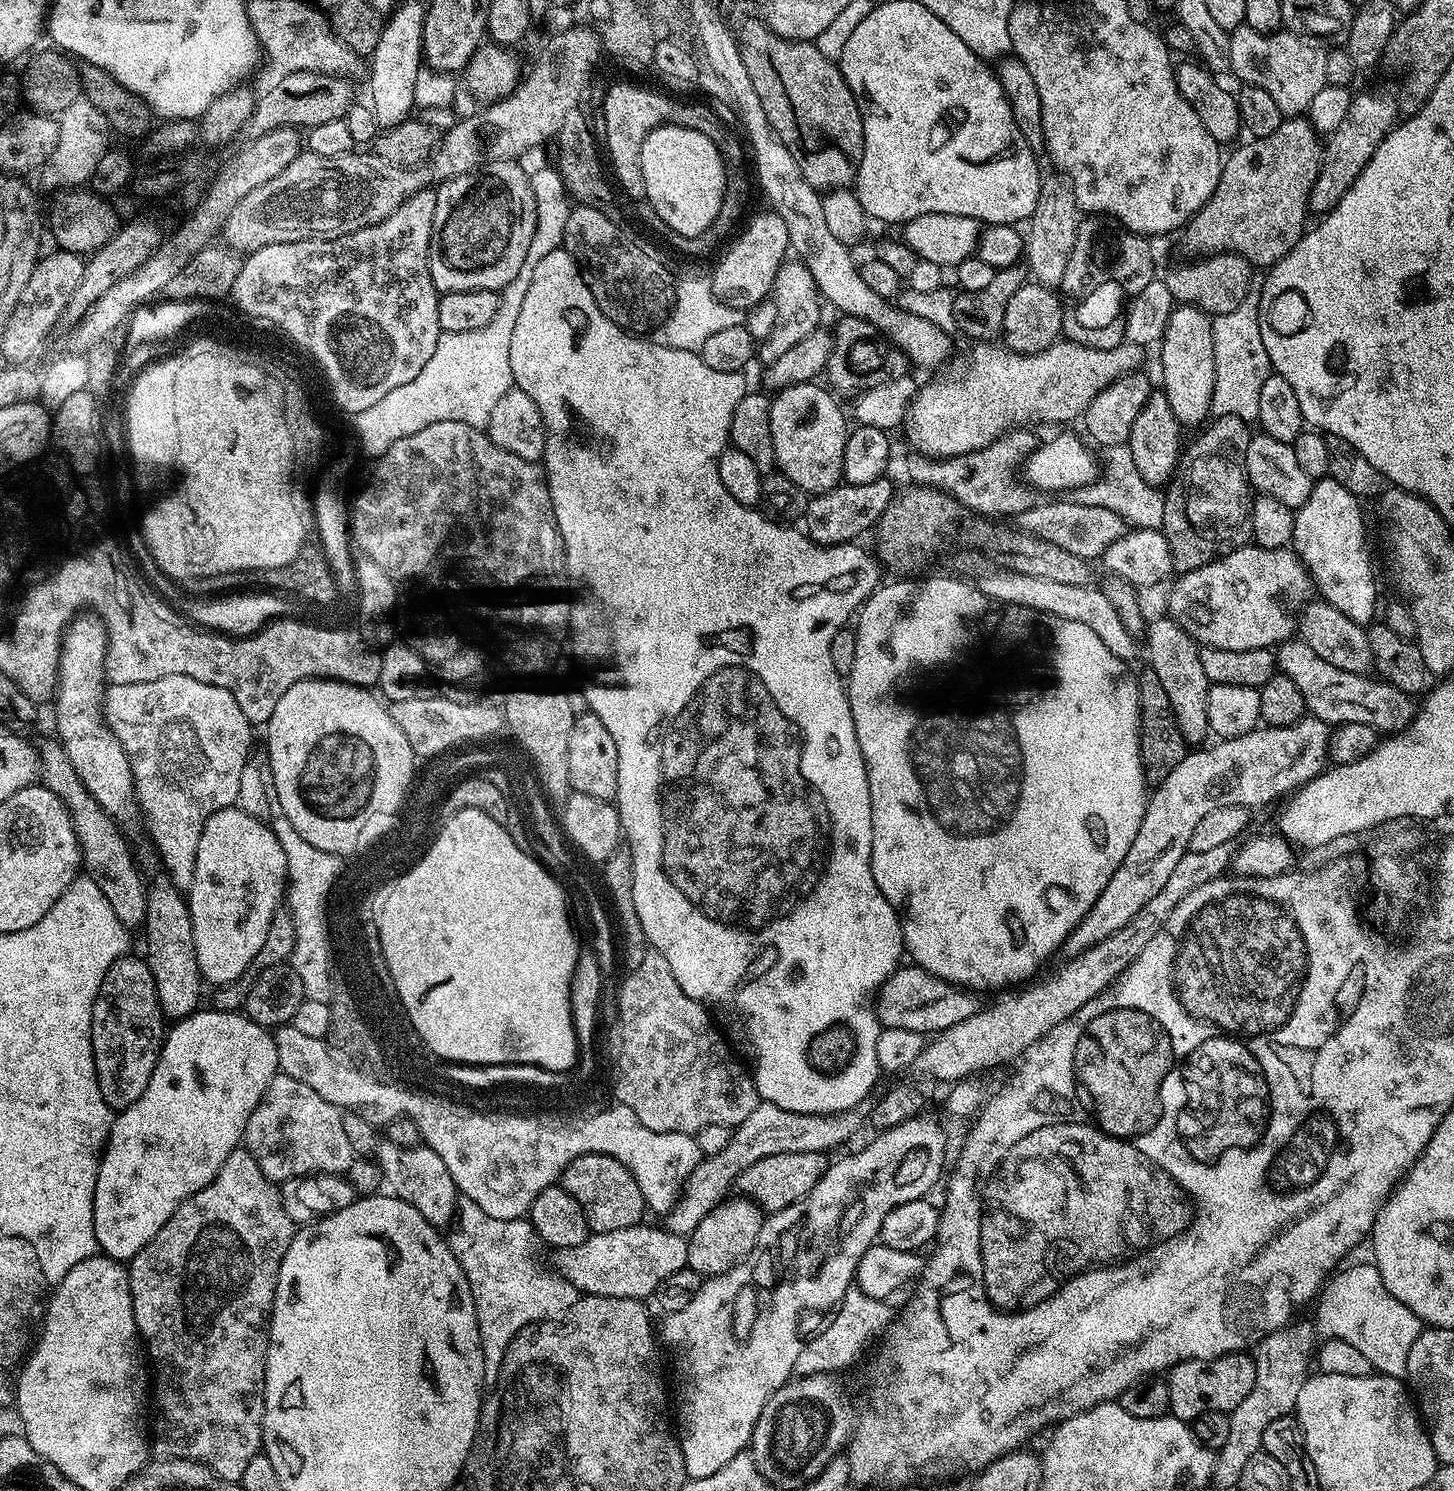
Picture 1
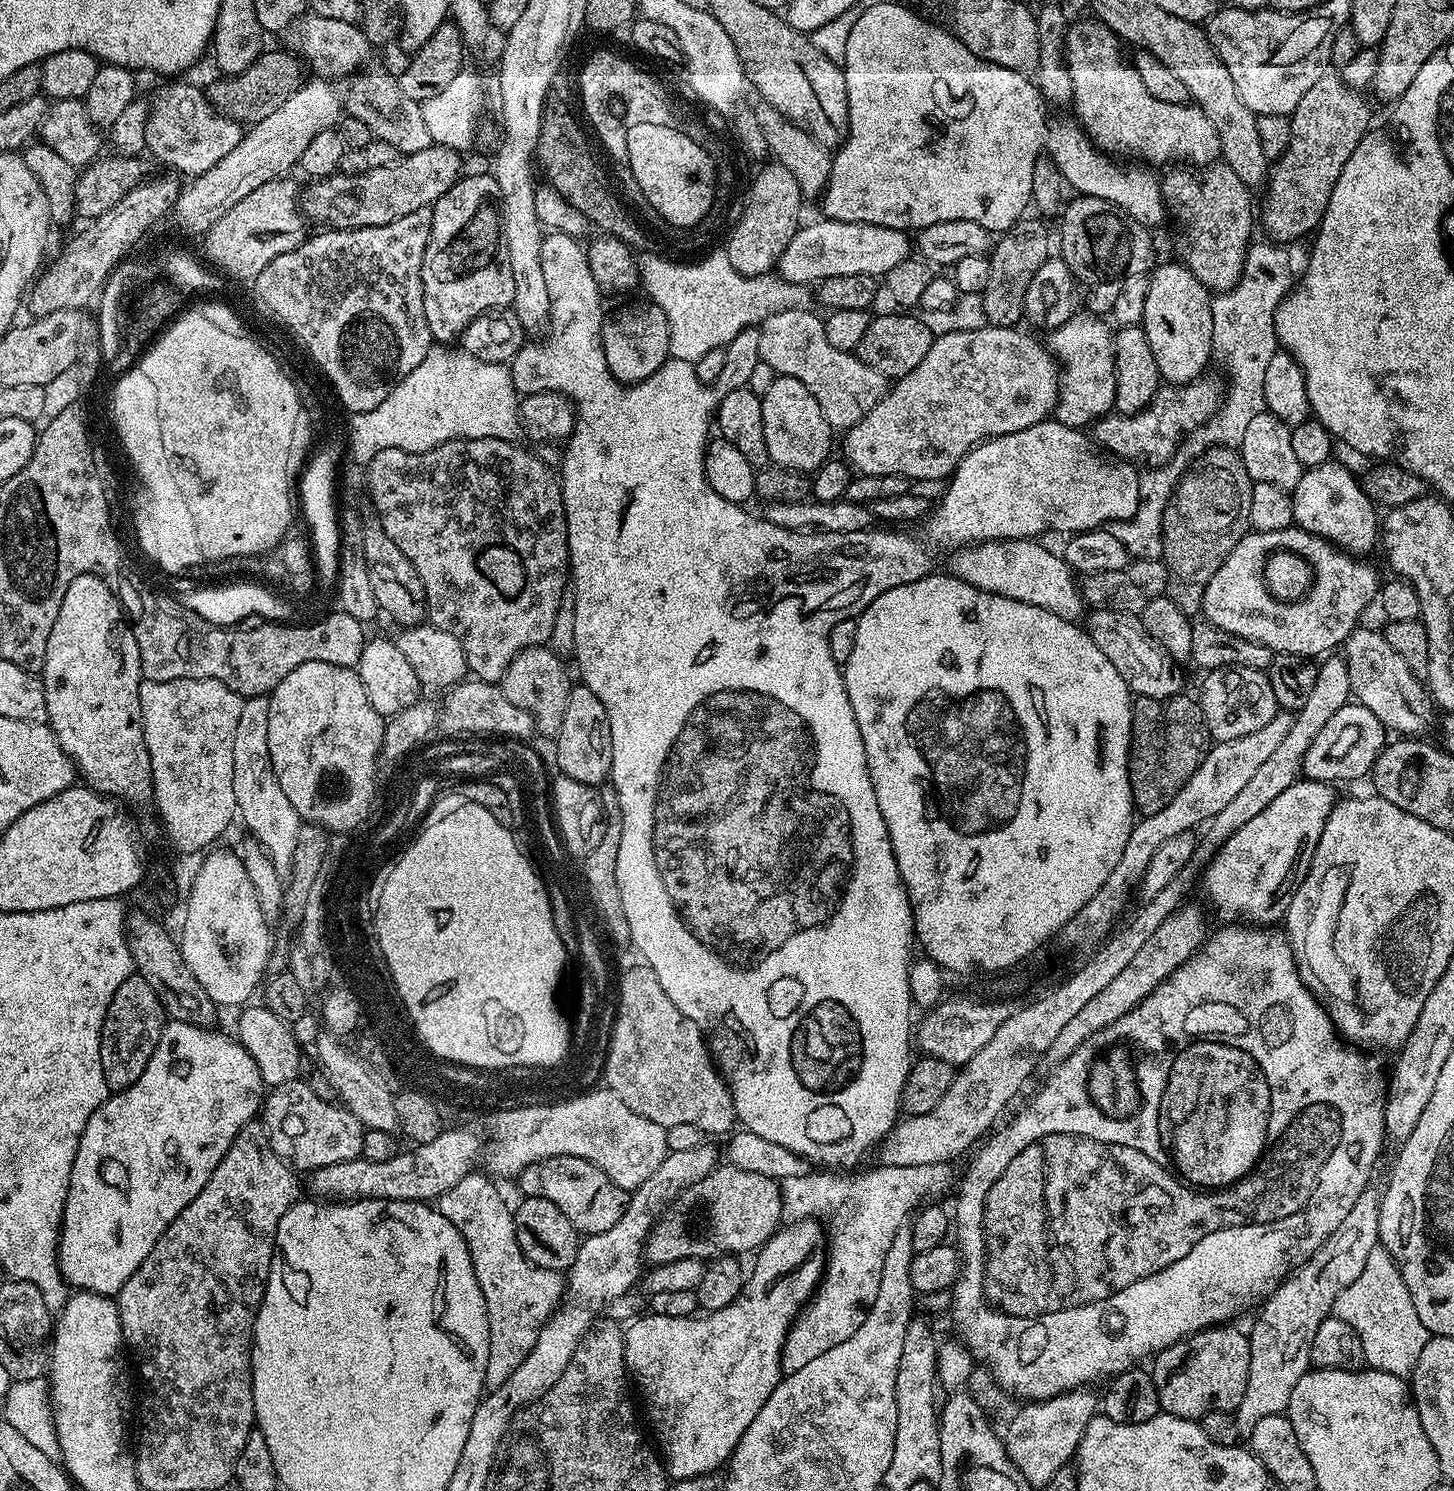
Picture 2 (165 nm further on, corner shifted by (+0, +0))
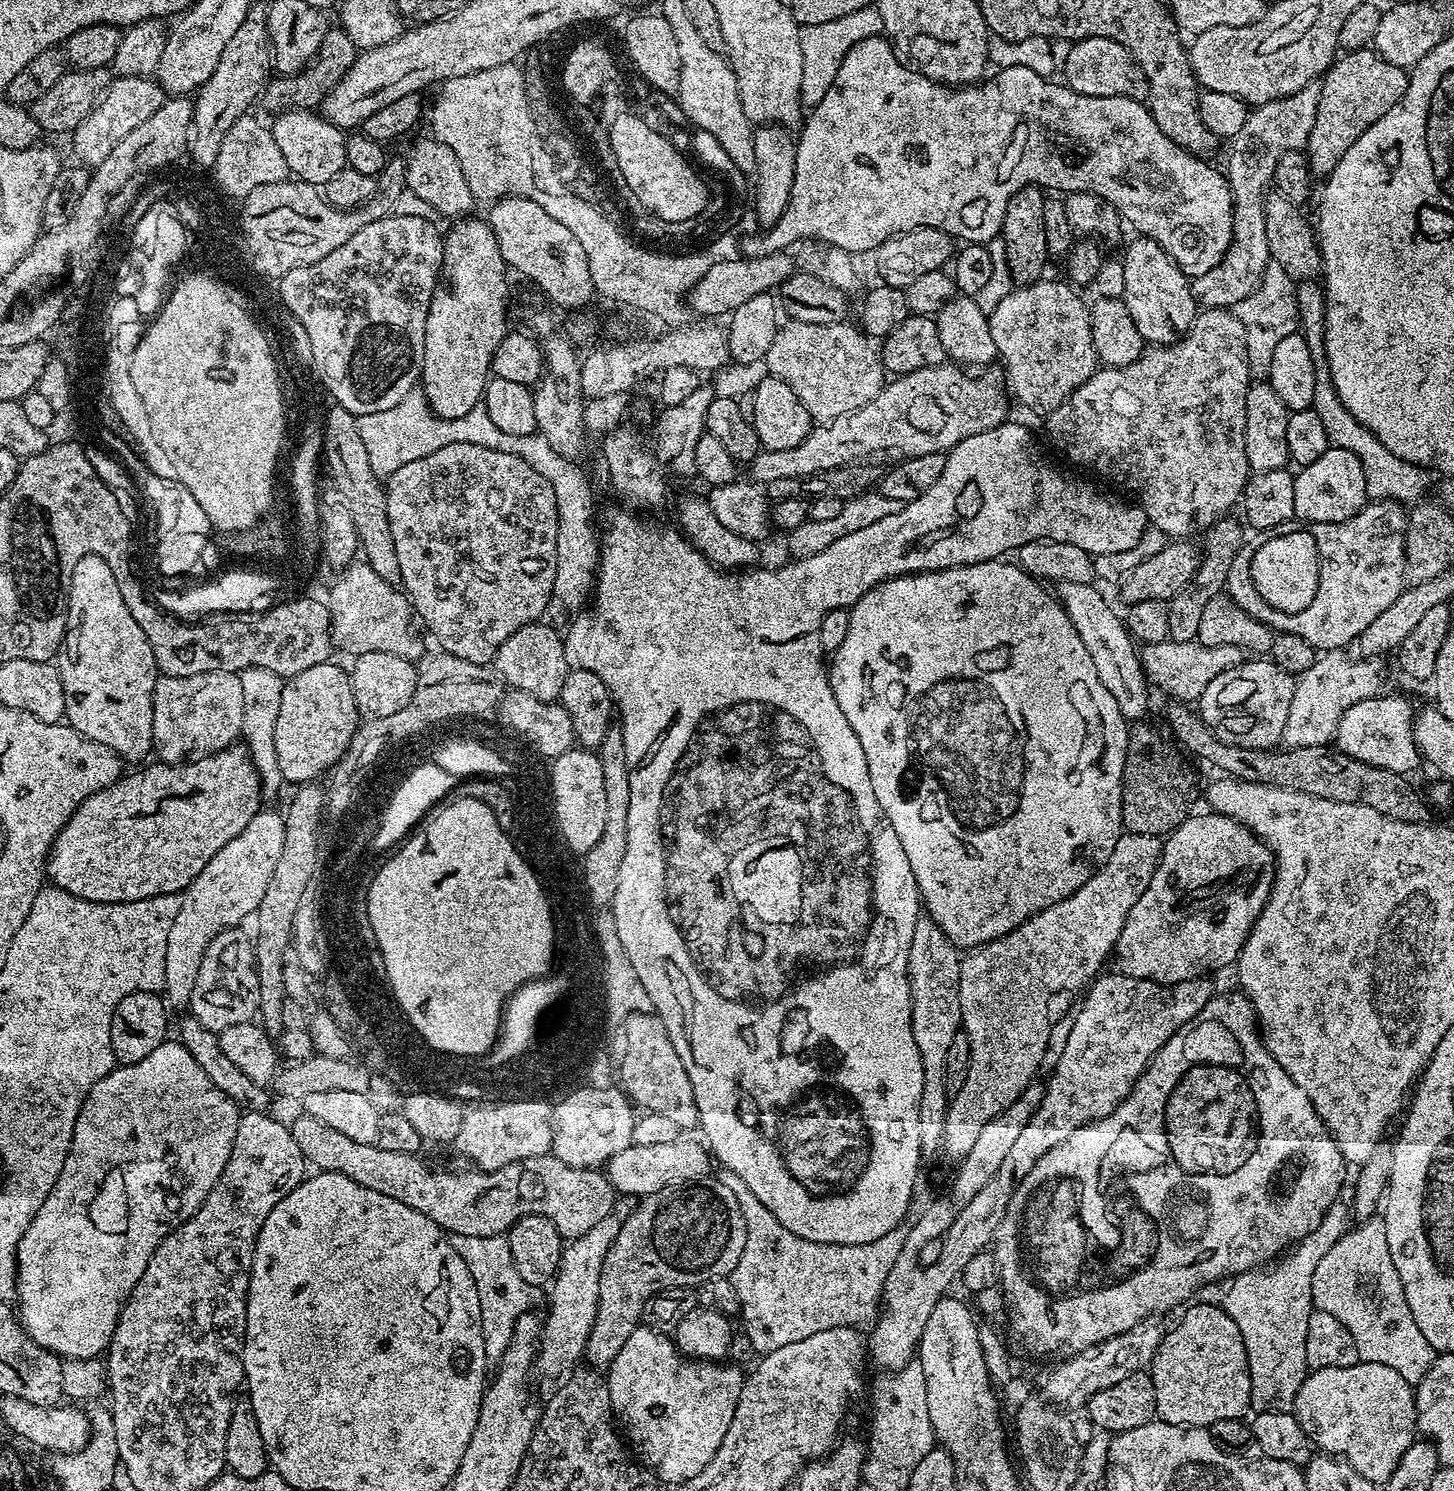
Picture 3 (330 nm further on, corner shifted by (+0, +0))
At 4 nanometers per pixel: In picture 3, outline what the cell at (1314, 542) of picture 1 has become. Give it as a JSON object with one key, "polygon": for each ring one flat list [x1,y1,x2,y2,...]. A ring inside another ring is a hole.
{"polygon":[[1329,446,1322,458,1303,465,1295,473,1295,477,1294,510,1297,521,1309,524,1346,522,1369,503,1366,494,1366,474,1362,474,1362,462,1358,462,1358,458,1350,454,1350,450]]}

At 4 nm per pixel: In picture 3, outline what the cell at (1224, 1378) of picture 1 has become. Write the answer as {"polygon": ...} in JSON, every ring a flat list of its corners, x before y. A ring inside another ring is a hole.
{"polygon":[[1189,1303,1183,1309,1184,1317,1172,1329,1169,1327,1165,1331,1164,1341,1160,1343,1152,1359,1150,1375,1154,1382,1156,1414,1159,1419,1183,1428,1211,1429,1212,1424,1222,1422,1222,1418,1243,1420,1249,1415,1252,1406,1250,1366,1246,1346,1234,1318,1230,1318,1230,1314,1219,1303,1196,1303]]}

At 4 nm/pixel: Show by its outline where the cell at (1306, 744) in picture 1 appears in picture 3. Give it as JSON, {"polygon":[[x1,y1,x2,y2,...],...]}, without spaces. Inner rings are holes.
{"polygon":[[1387,694,1372,696,1350,706,1350,710,1342,714,1342,722,1338,722,1334,737,1334,747,1337,752,1344,752,1350,758,1358,758,1358,762,1382,766,1382,770,1412,774,1422,764,1416,741,1412,738,1413,719,1414,707,1406,697]]}

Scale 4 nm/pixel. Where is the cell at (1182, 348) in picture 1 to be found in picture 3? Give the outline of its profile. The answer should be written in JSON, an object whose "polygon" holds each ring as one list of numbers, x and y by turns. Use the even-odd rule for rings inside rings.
{"polygon":[[1147,238,1135,239,1122,253,1126,270,1126,290,1122,298,1126,302,1126,310,1130,310,1130,318,1134,318,1138,334,1142,334,1149,345,1175,344,1190,330,1198,311,1189,277,1169,258,1166,250,1158,246,1158,242]]}

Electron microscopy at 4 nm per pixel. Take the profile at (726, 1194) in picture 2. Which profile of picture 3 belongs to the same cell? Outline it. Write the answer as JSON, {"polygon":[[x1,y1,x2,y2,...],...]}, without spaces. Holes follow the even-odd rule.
{"polygon":[[711,1180,663,1188,658,1194,643,1197,618,1232,618,1238,614,1238,614,1246,610,1246,602,1266,598,1314,584,1347,583,1359,589,1360,593,1369,604,1370,614,1362,626,1338,630,1338,641,1323,640,1315,647,1300,666,1290,695,1289,710,1278,731,1277,734,1266,738,1266,746,1250,746,1218,736,1200,736,1188,720,1180]]}

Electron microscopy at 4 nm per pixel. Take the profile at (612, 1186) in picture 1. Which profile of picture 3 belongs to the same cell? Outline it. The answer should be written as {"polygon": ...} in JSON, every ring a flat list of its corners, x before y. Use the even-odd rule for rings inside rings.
{"polygon":[[300,1114,296,1121,291,1121,290,1127,294,1142,298,1142,298,1150,302,1150,305,1161,311,1167,313,1164,313,1169,346,1174,346,1178,354,1178,354,1182,358,1182,358,1186,366,1186,366,1190,378,1190,378,1194,386,1194,386,1198,406,1202,406,1206,418,1210,418,1214,426,1214,426,1218,445,1230,507,1230,524,1216,541,1216,550,1218,560,1237,571,1242,582,1238,586,1230,602,1222,602,1218,612,1212,618,1199,616,1189,603,1171,595,1168,571,1168,566,1162,557,1159,526,1158,510,1162,510,1166,502,1166,493,1172,482,1172,472,1166,465,1167,465,1172,459,1172,456,1168,435,1168,420,1160,419,1155,398,1154,394,1150,382,1150,376,1144,353,1142,351,1138,346,1138,346,1134,330,1130,330,1126,307,1114]]}

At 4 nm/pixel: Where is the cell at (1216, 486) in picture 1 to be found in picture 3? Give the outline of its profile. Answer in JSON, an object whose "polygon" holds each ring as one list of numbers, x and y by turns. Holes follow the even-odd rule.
{"polygon":[[1232,519,1218,520,1203,533,1204,544,1202,543,1202,555,1196,571,1196,579,1184,591,1174,594,1174,598,1168,601,1168,609,1170,610,1170,634,1168,639,1174,642,1190,642,1196,639,1198,625,1202,619,1206,602,1210,602,1210,598,1221,595,1225,591,1230,566,1238,554,1240,545,1246,539,1246,532,1241,521]]}

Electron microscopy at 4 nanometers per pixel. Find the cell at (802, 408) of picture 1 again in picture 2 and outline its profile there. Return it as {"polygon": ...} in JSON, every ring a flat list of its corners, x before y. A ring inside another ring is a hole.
{"polygon":[[777,375,770,390,760,397,762,402,762,430,766,434,768,459,775,467,789,468,793,474,816,474,833,455,834,430,818,406,818,398,798,382,798,378]]}

